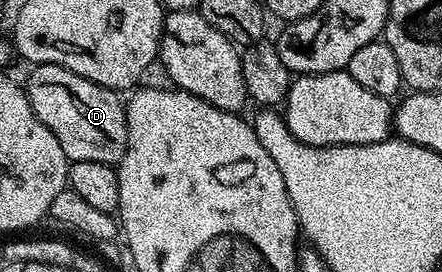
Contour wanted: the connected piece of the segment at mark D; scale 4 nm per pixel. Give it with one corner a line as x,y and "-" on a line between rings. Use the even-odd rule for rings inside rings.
37,64
30,70
27,93
33,114
57,137
66,158
73,162
120,162
127,149
122,99
62,66

